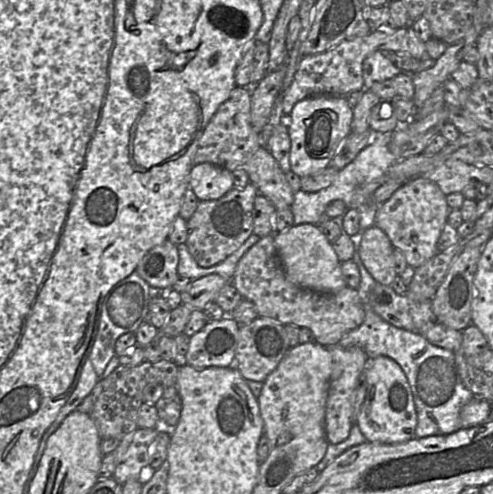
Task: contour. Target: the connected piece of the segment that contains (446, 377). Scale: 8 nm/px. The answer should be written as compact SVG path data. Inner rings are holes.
M360 231L353 237L355 252L353 261L360 272L360 285L357 288L365 310L363 322L340 340L343 348L359 347L365 351L370 360L386 356L396 361L405 373L414 398L417 412L415 438L448 435L461 429L460 411L475 395L462 382L457 369L454 352L435 346L424 335L397 328L377 315L370 305L370 292L377 283L361 261L358 245Z

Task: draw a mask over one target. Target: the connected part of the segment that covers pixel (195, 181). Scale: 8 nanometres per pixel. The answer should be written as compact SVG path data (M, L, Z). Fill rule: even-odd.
M211 163L195 164L189 177L189 187L199 201L217 200L234 188L232 173Z

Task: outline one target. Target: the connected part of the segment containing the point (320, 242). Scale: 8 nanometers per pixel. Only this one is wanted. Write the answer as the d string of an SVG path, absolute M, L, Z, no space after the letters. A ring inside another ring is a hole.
M316 224L294 225L274 234L274 243L285 276L293 285L319 293L335 293L347 284L341 271L341 262L331 242Z

